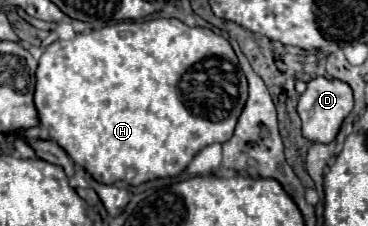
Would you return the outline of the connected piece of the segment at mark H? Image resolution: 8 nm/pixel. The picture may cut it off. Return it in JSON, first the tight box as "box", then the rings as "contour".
{"box":[34,18,248,185],"contour":[[[154,18],[144,21],[119,21],[118,23],[110,23],[92,31],[92,33],[78,33],[74,39],[68,41],[54,41],[52,45],[48,45],[38,61],[38,69],[36,69],[36,93],[34,93],[34,103],[40,115],[40,125],[50,127],[50,139],[56,141],[72,159],[76,165],[84,167],[98,183],[118,183],[118,181],[126,181],[130,185],[140,185],[146,183],[150,179],[160,179],[160,177],[174,177],[178,173],[182,173],[188,163],[192,161],[192,157],[204,149],[210,143],[222,143],[228,141],[234,133],[236,121],[242,113],[242,105],[246,103],[248,97],[248,83],[246,77],[238,65],[238,57],[232,49],[232,45],[212,33],[206,27],[188,27],[182,21],[175,18]]]}

